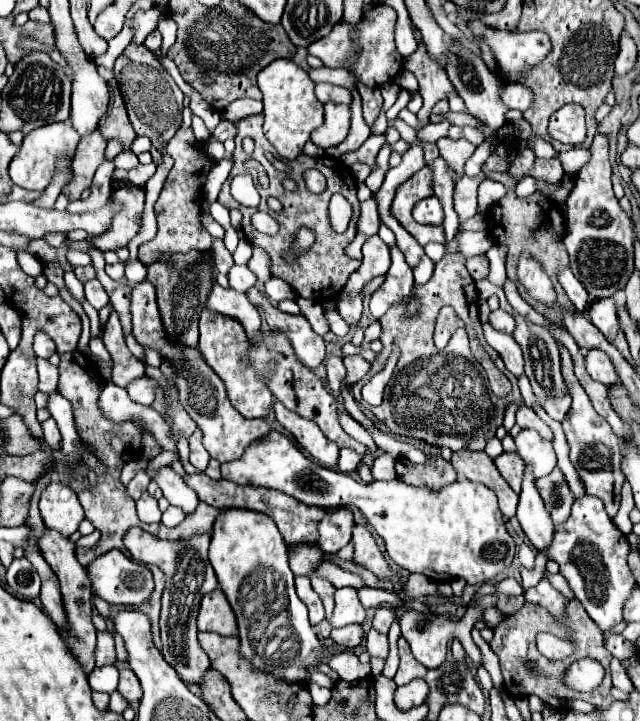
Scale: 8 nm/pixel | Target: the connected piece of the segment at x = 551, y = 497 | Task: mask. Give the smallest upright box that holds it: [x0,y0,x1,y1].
[537,468,575,524]

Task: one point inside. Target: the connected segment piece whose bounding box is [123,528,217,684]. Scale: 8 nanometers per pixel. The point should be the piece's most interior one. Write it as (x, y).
(188, 576)

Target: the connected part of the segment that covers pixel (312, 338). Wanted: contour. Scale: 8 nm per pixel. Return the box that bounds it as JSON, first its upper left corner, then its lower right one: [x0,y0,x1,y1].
[245,288,325,370]

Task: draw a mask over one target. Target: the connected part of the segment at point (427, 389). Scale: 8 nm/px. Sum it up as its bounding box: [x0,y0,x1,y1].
[351,254,519,452]

